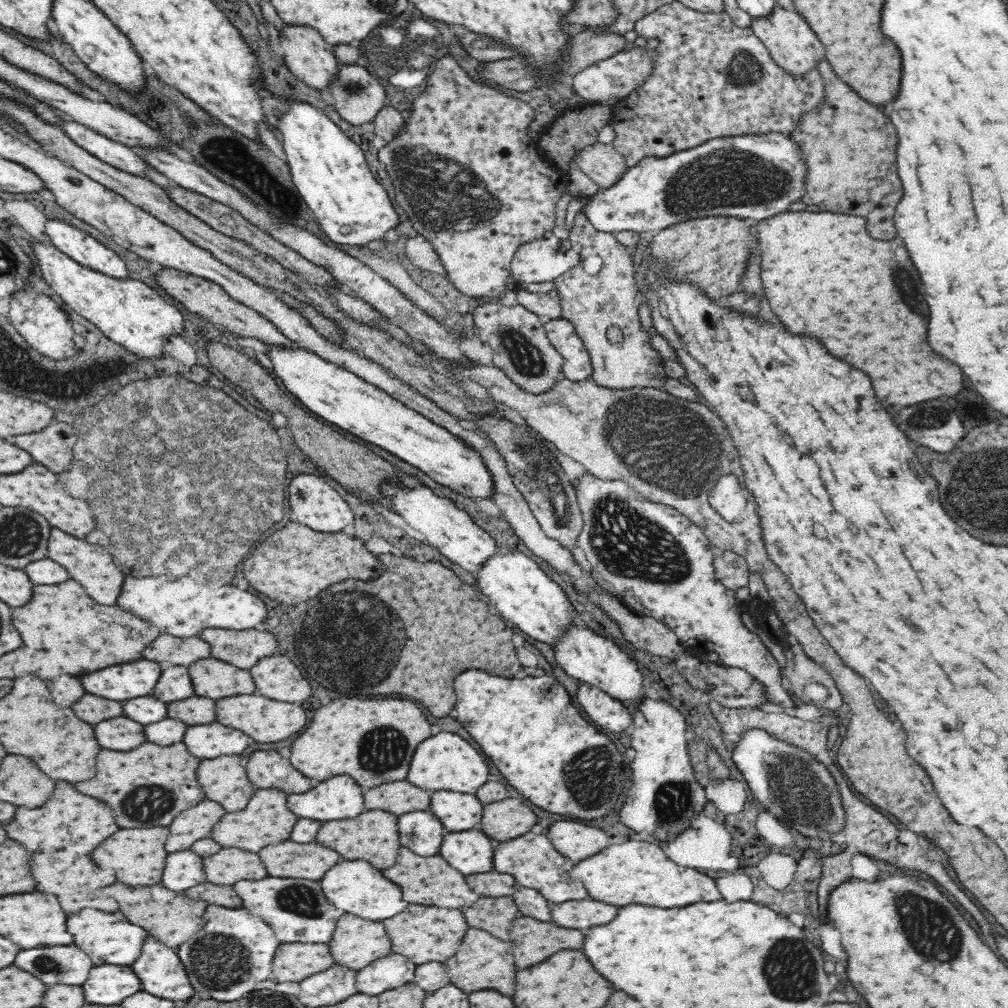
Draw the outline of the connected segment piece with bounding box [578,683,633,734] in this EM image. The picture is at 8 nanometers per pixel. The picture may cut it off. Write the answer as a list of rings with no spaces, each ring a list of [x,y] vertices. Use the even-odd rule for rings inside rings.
[[[581,684],[578,690],[578,702],[582,704],[588,718],[594,724],[598,724],[598,728],[606,728],[616,734],[625,732],[633,719],[628,707],[594,685]]]

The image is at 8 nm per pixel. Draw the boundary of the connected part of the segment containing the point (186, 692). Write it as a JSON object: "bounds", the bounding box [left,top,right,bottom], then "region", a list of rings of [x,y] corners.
{"bounds":[154,666,194,702],"region":[[[182,666],[166,668],[158,680],[154,696],[158,700],[164,700],[164,702],[184,700],[188,696],[194,696],[194,686],[192,686],[188,670]]]}

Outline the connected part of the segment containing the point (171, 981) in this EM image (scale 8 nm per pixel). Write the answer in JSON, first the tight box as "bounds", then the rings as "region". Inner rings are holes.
{"bounds":[132,936,196,1002],"region":[[[148,936],[144,942],[142,956],[136,960],[136,964],[132,964],[132,968],[138,974],[144,992],[166,1000],[184,1002],[196,994],[178,954],[152,936]]]}

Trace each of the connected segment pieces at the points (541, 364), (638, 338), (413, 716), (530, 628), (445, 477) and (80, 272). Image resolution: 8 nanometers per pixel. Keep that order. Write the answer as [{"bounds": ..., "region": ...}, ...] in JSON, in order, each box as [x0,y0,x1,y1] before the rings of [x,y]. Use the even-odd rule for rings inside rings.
[{"bounds":[473,299,564,394],"region":[[[498,299],[481,300],[481,303],[475,306],[473,322],[478,327],[478,337],[481,342],[488,344],[492,348],[494,367],[503,370],[524,391],[540,394],[551,389],[558,381],[564,379],[561,371],[562,355],[550,343],[550,339],[546,334],[544,319],[536,313],[530,312],[520,303],[516,306],[506,306],[506,304],[499,302]]]},{"bounds":[553,212,668,389],"region":[[[581,212],[574,218],[573,226],[569,230],[569,240],[572,249],[579,253],[581,262],[590,256],[600,256],[600,271],[597,275],[586,272],[581,263],[570,268],[558,279],[553,280],[561,304],[561,316],[575,326],[591,356],[593,373],[590,379],[602,387],[612,389],[664,388],[664,382],[668,378],[663,365],[665,359],[650,346],[649,338],[651,335],[642,330],[644,327],[642,327],[640,317],[638,317],[639,291],[634,281],[633,250],[619,243],[615,234],[596,230]]]},{"bounds":[290,698,430,788],"region":[[[342,698],[334,700],[316,710],[308,728],[294,740],[290,762],[296,770],[300,770],[308,778],[328,780],[336,774],[350,774],[360,786],[372,788],[384,782],[406,780],[412,754],[416,746],[426,740],[430,734],[430,722],[424,718],[420,708],[410,700],[400,698],[384,698],[384,700],[352,700]]]},{"bounds":[477,550,576,650],"region":[[[506,550],[506,552],[495,552],[490,555],[477,572],[477,586],[482,590],[482,594],[496,606],[499,614],[505,620],[510,620],[515,626],[518,626],[527,636],[533,640],[539,640],[549,644],[553,650],[553,644],[561,637],[562,633],[574,622],[576,613],[570,606],[565,592],[561,586],[552,581],[535,561],[532,561],[526,554],[515,550]]]},{"bounds":[268,344,494,498],"region":[[[268,344],[268,356],[276,376],[302,404],[318,416],[352,432],[362,440],[380,446],[385,451],[428,474],[431,479],[468,498],[490,498],[494,495],[492,473],[483,458],[465,440],[448,429],[434,424],[414,409],[396,400],[373,384],[364,382],[352,372],[328,362],[303,348],[285,348]]]},{"bounds":[32,239,183,358],"region":[[[36,239],[32,244],[38,266],[42,271],[42,278],[52,287],[62,300],[71,306],[80,316],[95,324],[108,338],[126,347],[130,352],[142,358],[160,357],[164,354],[162,346],[171,334],[180,334],[183,331],[181,310],[168,304],[156,289],[138,279],[120,279],[94,271],[61,252],[54,245],[46,246],[44,239]]]}]

